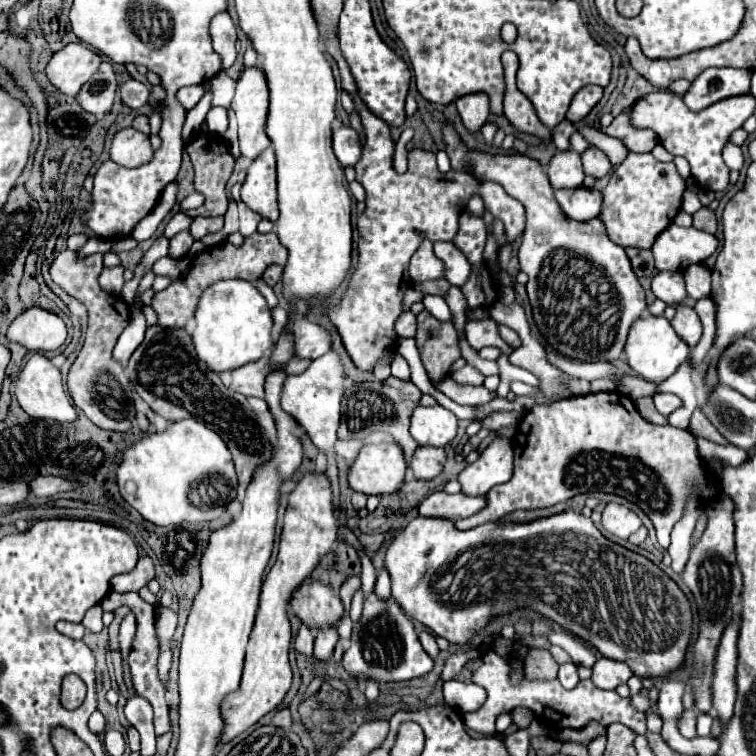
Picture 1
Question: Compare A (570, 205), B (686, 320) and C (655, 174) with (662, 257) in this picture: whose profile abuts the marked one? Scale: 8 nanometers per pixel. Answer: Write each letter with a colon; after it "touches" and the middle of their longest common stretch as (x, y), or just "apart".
A: apart
B: apart
C: touches (660, 234)

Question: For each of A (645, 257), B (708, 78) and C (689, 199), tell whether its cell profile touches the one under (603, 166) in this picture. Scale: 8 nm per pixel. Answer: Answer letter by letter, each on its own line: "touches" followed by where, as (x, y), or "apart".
A: apart
B: apart
C: apart

